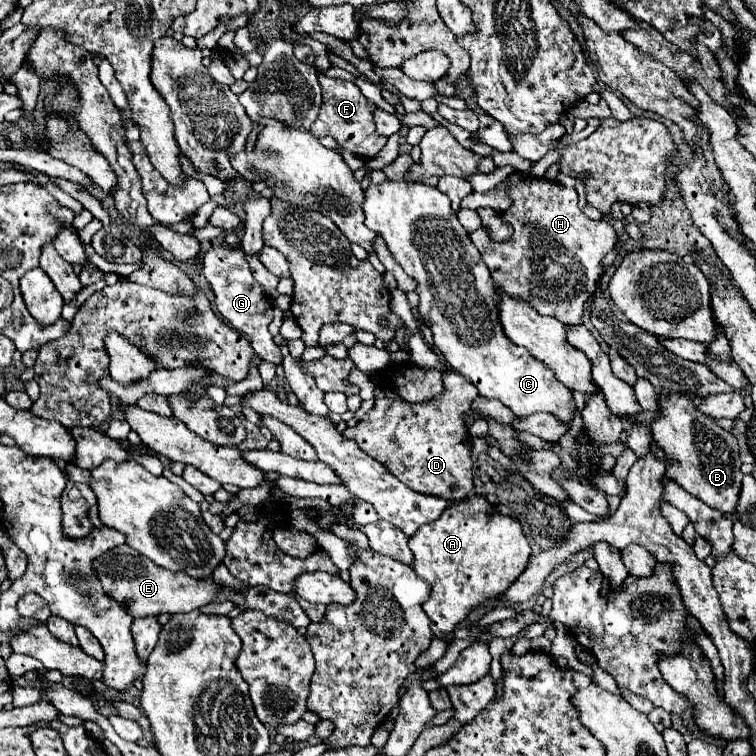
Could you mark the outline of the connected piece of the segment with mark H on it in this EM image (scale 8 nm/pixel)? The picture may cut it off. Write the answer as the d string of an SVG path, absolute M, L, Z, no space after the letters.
M507 176L507 184L513 204L499 216L503 218L503 222L511 224L515 232L507 242L495 242L493 238L489 238L487 228L481 226L477 232L471 234L475 248L481 252L483 262L489 266L495 284L507 296L529 302L541 316L553 316L563 324L583 324L585 304L589 302L589 298L593 298L597 284L603 276L603 258L617 246L615 228L605 220L593 222L585 218L577 204L577 192L559 182L549 182L547 178L535 176L511 180Z

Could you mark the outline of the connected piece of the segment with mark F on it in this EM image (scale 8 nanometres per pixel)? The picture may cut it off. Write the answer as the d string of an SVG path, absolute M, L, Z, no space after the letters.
M317 72L317 78L323 88L323 106L319 110L317 120L311 124L311 134L335 138L339 146L343 146L345 150L349 150L361 160L375 158L375 154L379 154L385 148L387 138L379 136L373 126L373 102L369 102L361 94L355 82L341 80L341 78L327 78L323 72Z

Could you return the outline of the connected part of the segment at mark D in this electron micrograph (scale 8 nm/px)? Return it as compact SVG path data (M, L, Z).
M453 370L443 374L443 380L445 394L437 402L409 404L381 398L357 426L347 428L343 434L385 464L411 490L461 502L473 490L471 436L461 416L471 408L471 400L477 398L477 388L463 376L453 374Z

